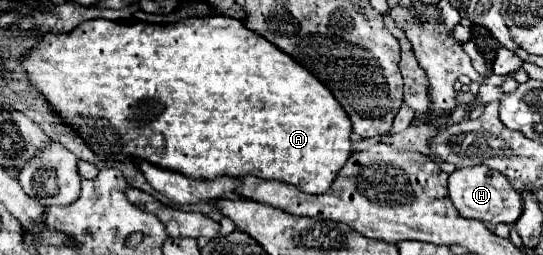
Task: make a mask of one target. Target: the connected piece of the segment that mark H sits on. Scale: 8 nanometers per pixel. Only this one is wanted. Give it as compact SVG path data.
M485 164L455 170L449 176L449 198L461 216L475 218L475 220L489 222L489 224L499 224L499 222L513 224L521 216L521 210L523 210L521 196L511 186L511 182L497 170L487 168Z

